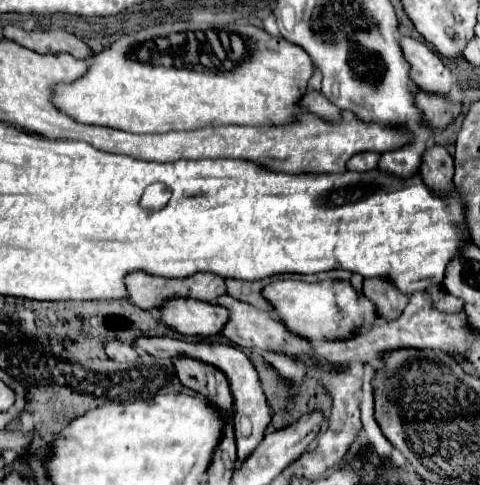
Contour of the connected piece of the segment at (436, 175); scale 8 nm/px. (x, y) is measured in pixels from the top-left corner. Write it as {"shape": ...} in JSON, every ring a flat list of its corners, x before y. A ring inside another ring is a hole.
{"shape":[[430,144,422,154,420,176,424,182,430,184,432,190,446,192,448,188,452,188,454,158,448,154,448,150,444,146]]}

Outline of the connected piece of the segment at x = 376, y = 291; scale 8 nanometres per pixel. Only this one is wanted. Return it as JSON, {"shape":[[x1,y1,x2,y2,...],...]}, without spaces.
{"shape":[[370,278,370,280,364,280,362,290,364,290,364,296,368,296,368,300,374,302,376,312,384,320,396,320,400,316,400,312,404,310,406,294,400,292,392,284,392,280]]}

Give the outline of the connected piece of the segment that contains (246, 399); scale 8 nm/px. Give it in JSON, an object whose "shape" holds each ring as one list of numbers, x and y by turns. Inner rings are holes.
{"shape":[[142,336,136,340,136,346,144,348,148,354,152,356,162,356,162,358,180,358,180,356,186,356,186,358,194,358,194,360,200,360,204,364,210,364,214,368,218,368,220,372,224,372,228,384,230,384,230,390,232,390,232,396,234,396,234,422,236,422,236,446,238,446,238,460,244,460,244,456,248,456,248,452,252,452,260,440,264,438,264,432,270,424,270,408,266,404,266,396,262,392,262,386,260,386,260,378,252,366,252,362,248,360,248,356,232,346,232,344,224,344,224,342,190,342,190,340,182,340,182,338,168,338,168,336]]}

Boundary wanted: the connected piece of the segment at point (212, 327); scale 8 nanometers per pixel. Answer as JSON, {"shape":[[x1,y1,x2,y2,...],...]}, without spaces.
{"shape":[[172,296,152,310,154,318,170,326,182,336,212,336,218,334,228,318,228,312,220,306,200,302,194,298]]}

